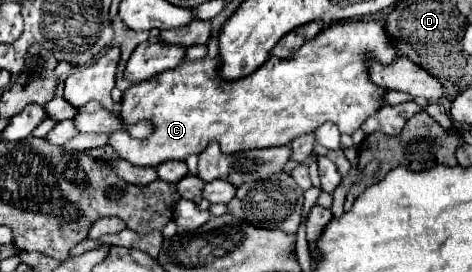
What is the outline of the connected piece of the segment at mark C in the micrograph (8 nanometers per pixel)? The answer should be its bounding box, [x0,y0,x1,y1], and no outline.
[108,21,398,167]

